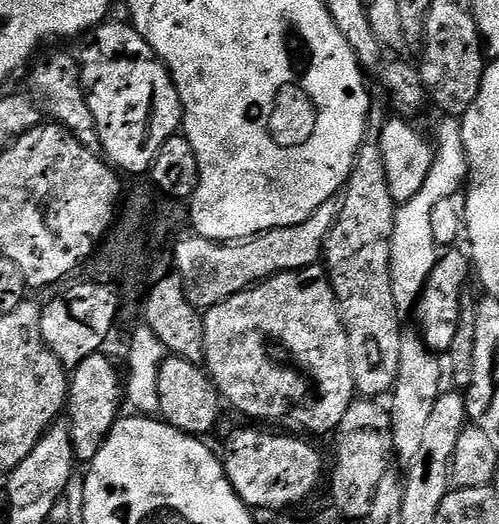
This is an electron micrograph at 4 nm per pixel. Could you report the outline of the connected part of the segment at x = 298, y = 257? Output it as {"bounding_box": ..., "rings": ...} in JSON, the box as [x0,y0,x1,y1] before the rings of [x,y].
{"bounding_box":[173,200,339,311],"rings":[[[338,200],[326,201],[313,211],[307,221],[293,227],[270,229],[240,241],[214,241],[198,235],[180,236],[173,245],[173,269],[183,284],[185,299],[198,311],[206,311],[241,291],[252,289],[261,281],[268,281],[282,273],[292,273],[295,269],[319,265],[327,237],[339,217],[339,207]]]}

